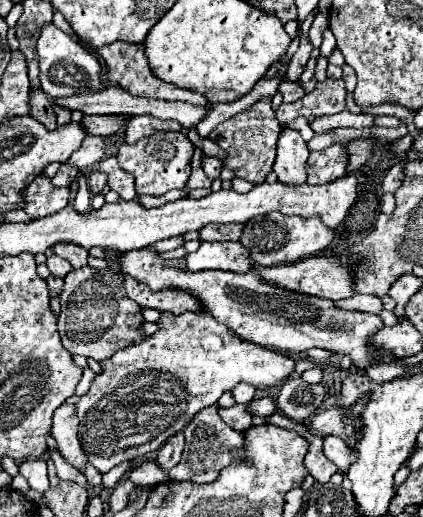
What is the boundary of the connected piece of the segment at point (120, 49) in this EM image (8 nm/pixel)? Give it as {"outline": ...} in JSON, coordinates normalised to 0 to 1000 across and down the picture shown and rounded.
{"outline":[[[274,77],[255,89],[241,89],[227,101],[236,104],[236,112],[251,124],[251,155],[288,166],[312,186],[378,190],[378,193],[426,193],[426,197],[444,197],[444,201],[492,201],[492,193],[482,193],[482,186],[473,186],[468,178],[444,178],[435,170],[416,170],[411,162],[369,155],[369,147],[359,147],[359,135],[350,128],[350,112],[340,104],[340,85],[303,85],[303,81]]]}

